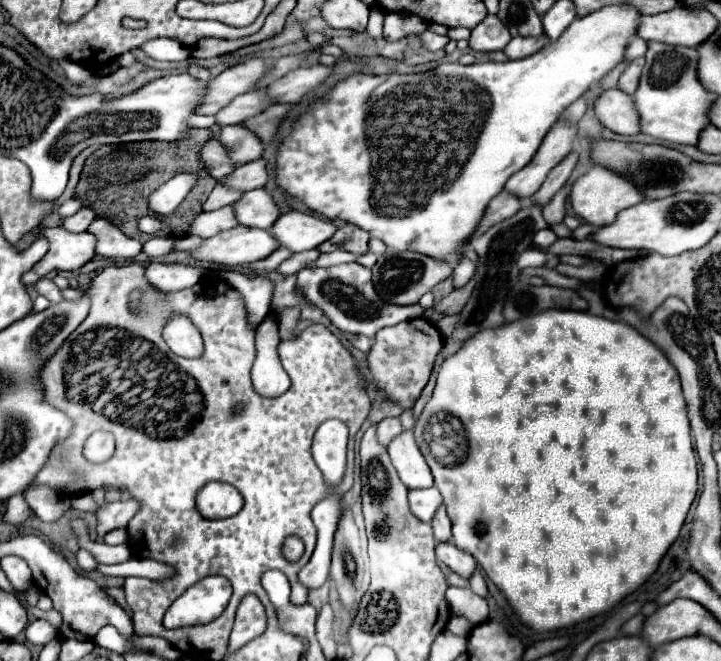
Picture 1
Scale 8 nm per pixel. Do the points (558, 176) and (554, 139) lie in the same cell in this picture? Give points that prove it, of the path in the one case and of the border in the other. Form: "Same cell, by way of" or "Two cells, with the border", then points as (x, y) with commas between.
Two cells, with the border (530, 201), (531, 196), (534, 196), (541, 189), (549, 172), (555, 166), (558, 166), (559, 162), (576, 147)

